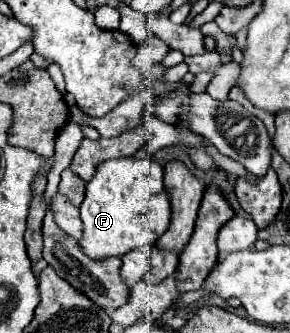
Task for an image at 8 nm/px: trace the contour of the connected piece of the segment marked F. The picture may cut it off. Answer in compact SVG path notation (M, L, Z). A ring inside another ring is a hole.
M117 158L99 166L93 180L87 182L85 200L79 206L83 238L79 246L91 260L123 256L135 248L153 246L169 226L171 206L163 190L163 168L151 160Z

